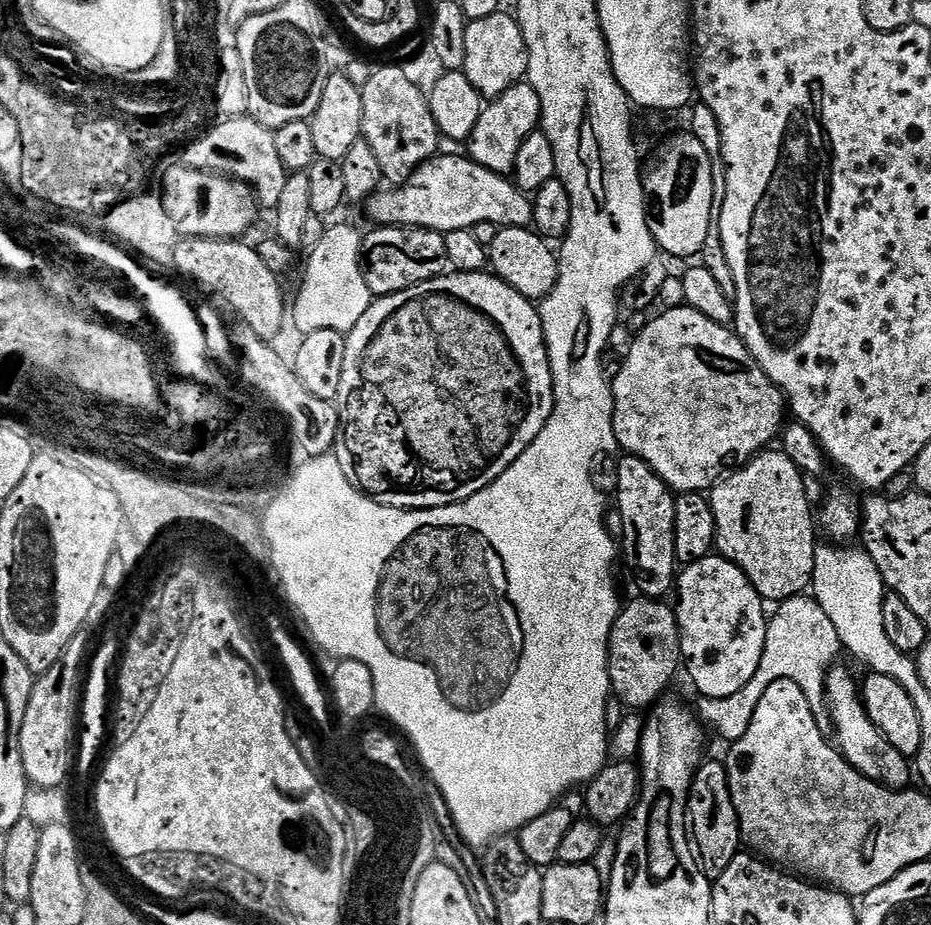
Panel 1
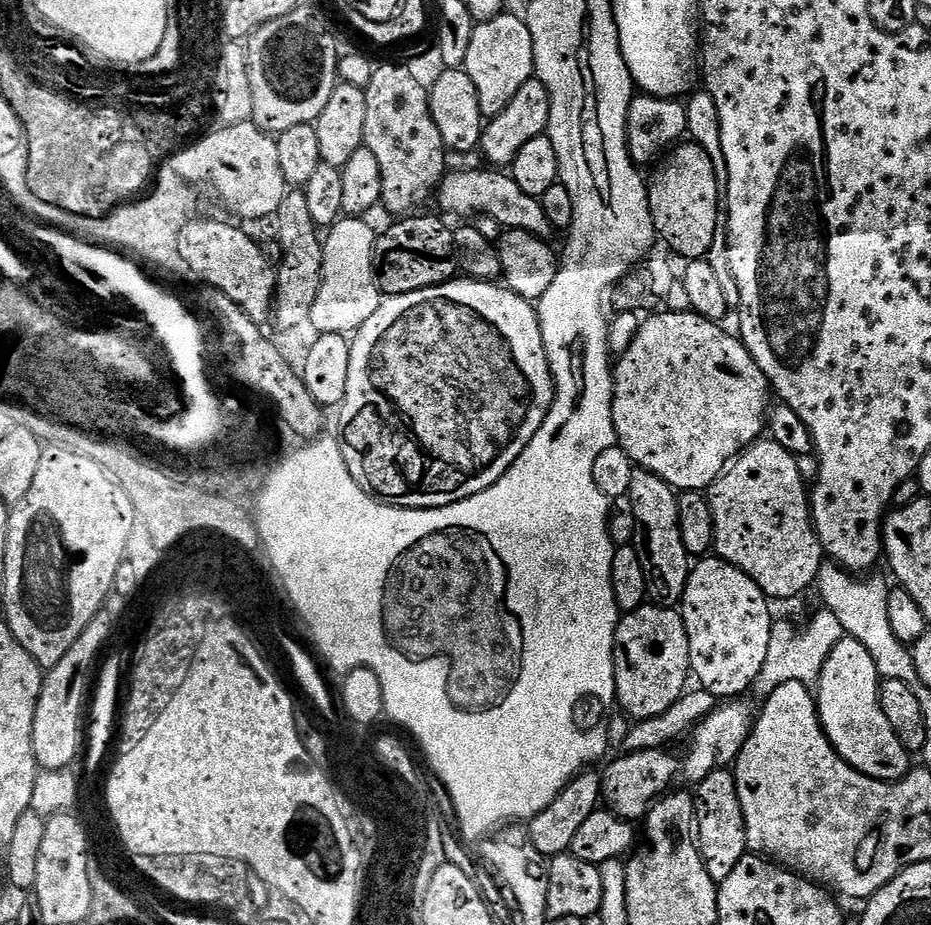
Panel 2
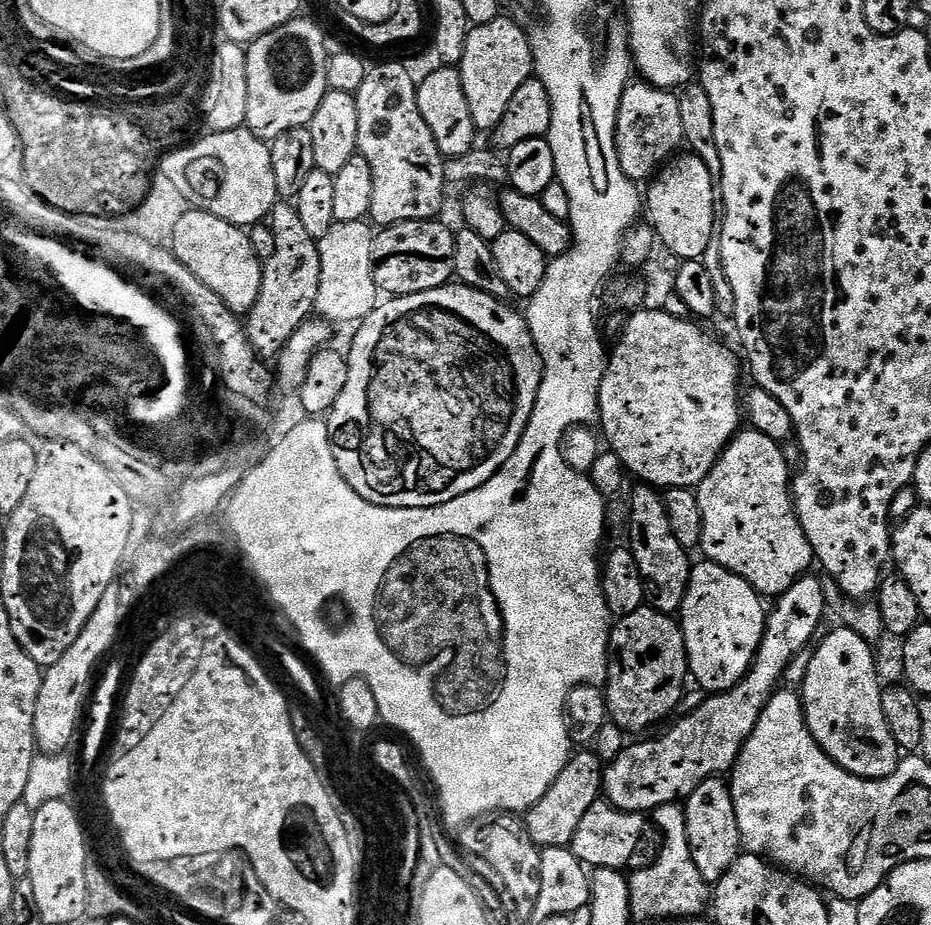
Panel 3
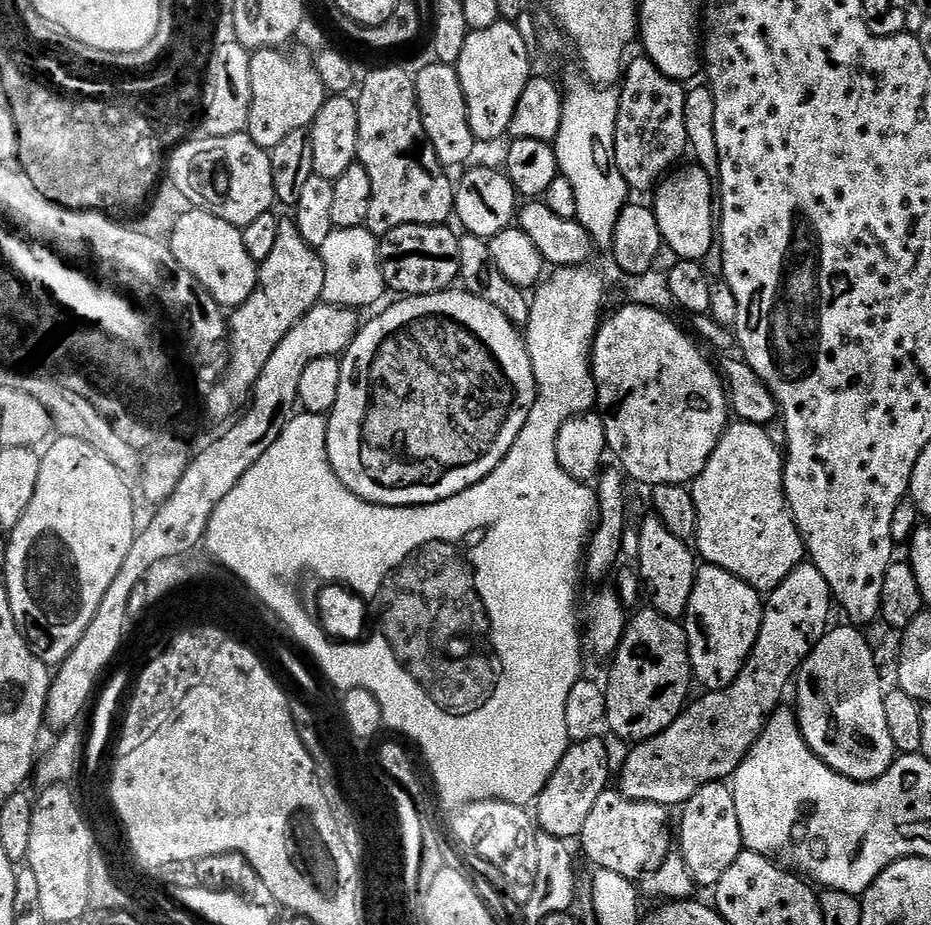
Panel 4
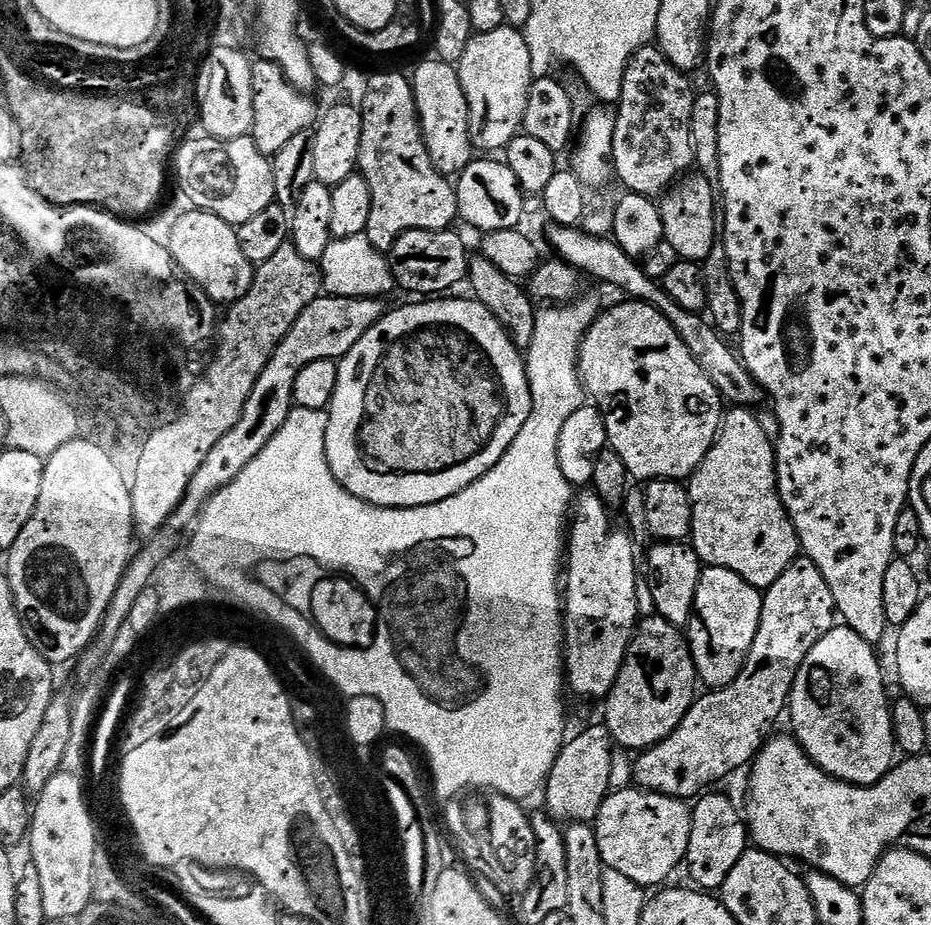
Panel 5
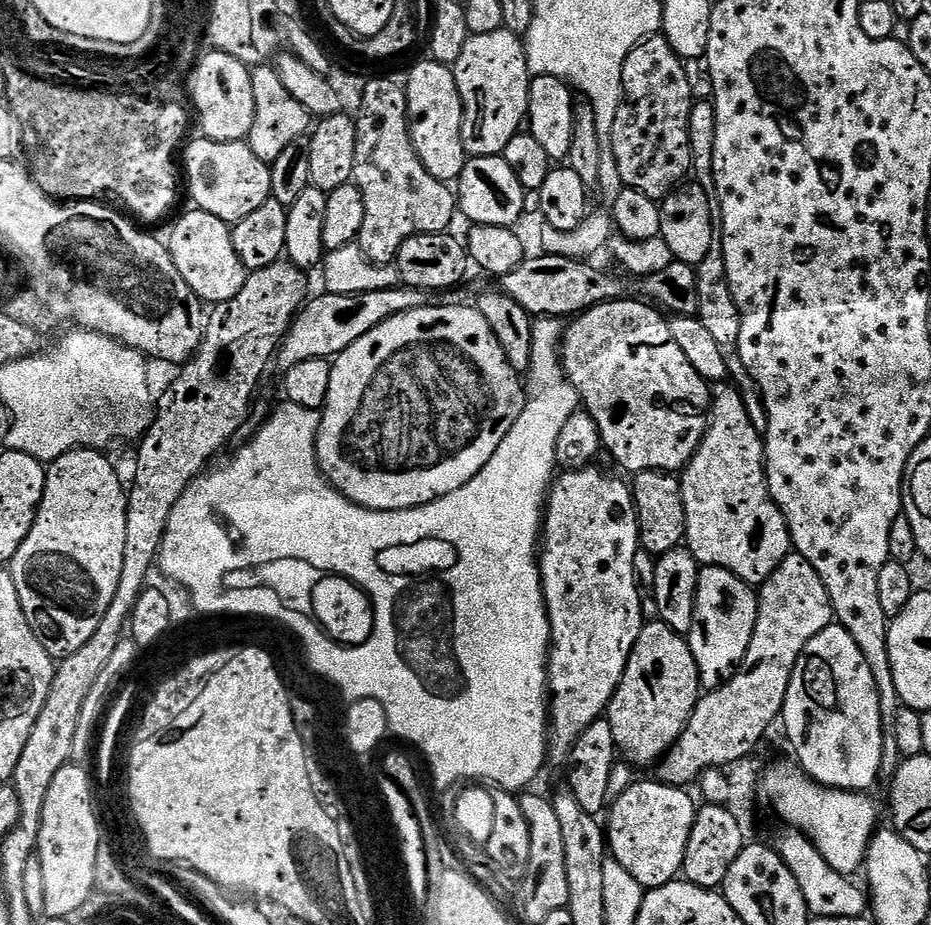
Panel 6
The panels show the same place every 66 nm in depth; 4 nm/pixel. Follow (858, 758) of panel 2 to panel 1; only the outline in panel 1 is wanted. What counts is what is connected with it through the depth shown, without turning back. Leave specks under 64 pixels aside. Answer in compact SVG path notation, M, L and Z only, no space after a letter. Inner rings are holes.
M833 666L828 672L828 680L825 682L825 690L828 693L828 701L832 707L833 722L835 724L834 740L838 745L838 751L852 768L860 771L860 774L875 784L881 784L883 788L904 790L914 780L914 768L909 757L903 756L887 738L870 722L868 711L864 708L862 688L852 677L848 668Z

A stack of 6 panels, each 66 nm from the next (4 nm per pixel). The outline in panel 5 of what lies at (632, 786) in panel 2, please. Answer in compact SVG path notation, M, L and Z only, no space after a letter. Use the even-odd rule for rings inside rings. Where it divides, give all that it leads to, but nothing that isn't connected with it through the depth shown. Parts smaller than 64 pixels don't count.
M799 556L793 564L786 566L786 574L782 574L782 578L774 582L774 586L766 589L763 598L758 634L754 638L754 646L750 646L750 654L738 678L734 678L734 682L730 682L730 686L725 688L705 691L693 703L686 718L682 718L682 722L667 738L652 748L643 749L635 757L632 770L635 787L645 788L648 792L661 792L688 802L699 797L705 790L716 786L719 780L726 779L731 772L736 772L739 768L747 769L756 759L756 755L766 743L766 737L769 735L768 727L783 712L785 715L789 707L792 687L806 654L810 654L818 638L825 636L838 624L834 594L830 594L826 578L822 578L818 566L814 566L814 562L808 557Z

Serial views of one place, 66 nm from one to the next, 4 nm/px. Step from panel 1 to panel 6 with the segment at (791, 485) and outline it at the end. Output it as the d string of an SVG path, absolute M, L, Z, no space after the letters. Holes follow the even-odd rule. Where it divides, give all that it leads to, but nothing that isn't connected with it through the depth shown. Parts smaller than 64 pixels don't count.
M731 383L712 388L708 433L680 476L686 506L686 547L696 563L730 570L750 585L765 584L793 551L782 510L772 501L764 470L764 438Z

